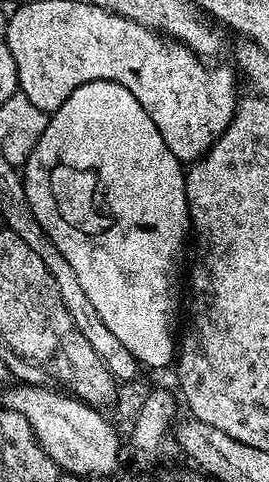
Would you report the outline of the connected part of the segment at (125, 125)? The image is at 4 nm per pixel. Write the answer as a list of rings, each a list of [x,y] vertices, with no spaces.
[[[89,81],[73,93],[69,93],[59,108],[48,118],[45,133],[41,133],[41,141],[29,153],[27,162],[21,168],[23,176],[23,188],[25,197],[29,197],[29,209],[33,209],[33,217],[41,221],[41,229],[49,233],[49,241],[61,249],[65,261],[73,265],[73,273],[77,273],[77,281],[81,281],[81,286],[89,296],[90,303],[97,308],[97,313],[101,316],[101,321],[105,321],[109,333],[117,336],[117,341],[133,353],[133,357],[144,368],[147,367],[167,367],[172,366],[177,355],[177,335],[171,332],[171,310],[175,307],[175,299],[171,296],[171,274],[175,271],[175,258],[183,251],[183,238],[189,235],[189,216],[187,213],[187,177],[184,164],[179,162],[173,153],[169,153],[169,145],[157,133],[157,125],[153,125],[153,117],[141,109],[141,101],[125,89],[125,85],[117,85],[113,81]]]

